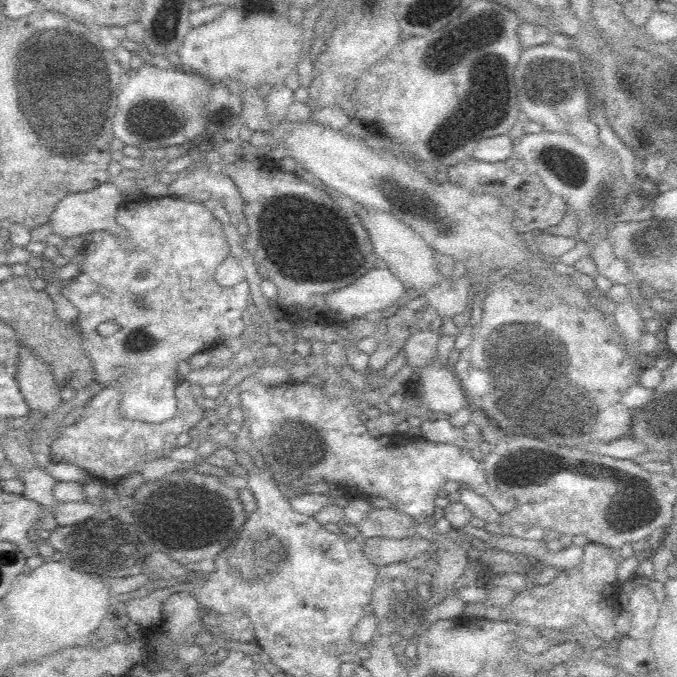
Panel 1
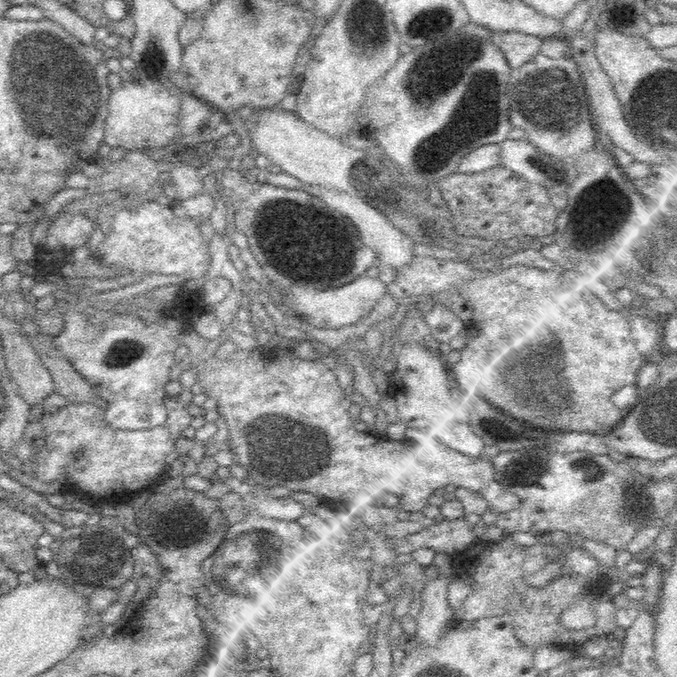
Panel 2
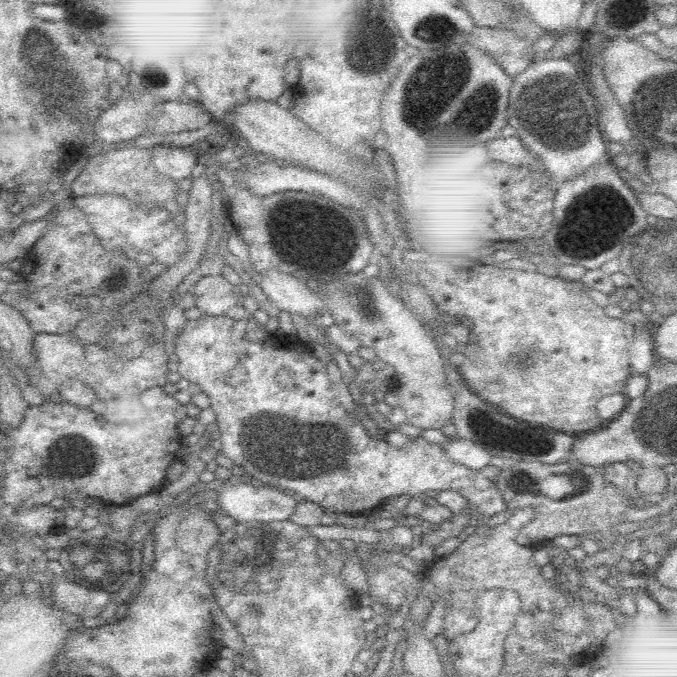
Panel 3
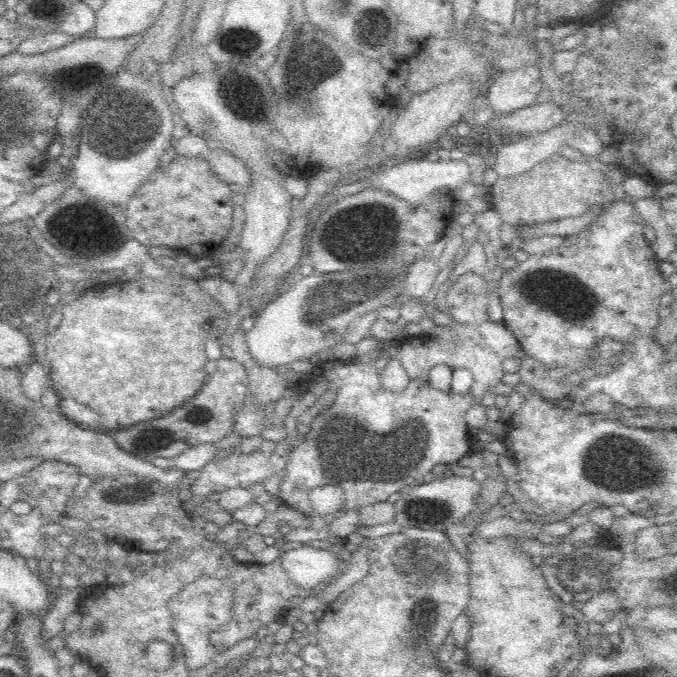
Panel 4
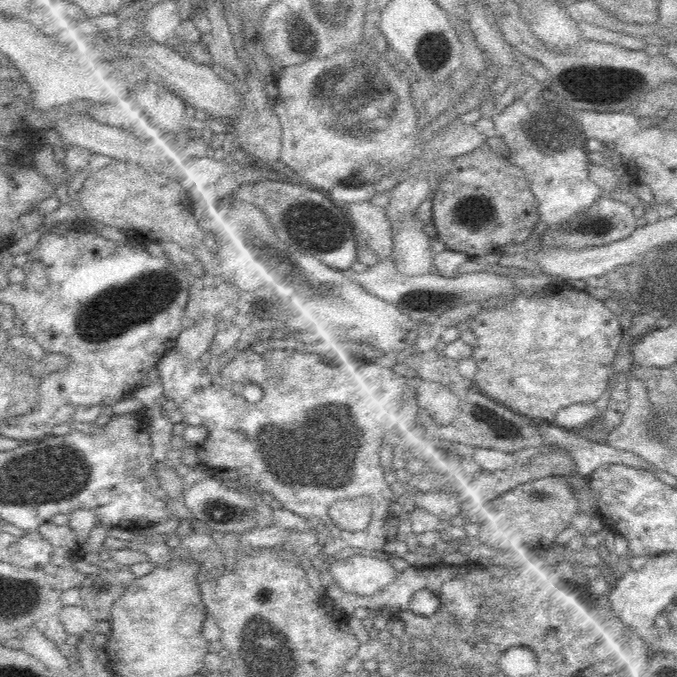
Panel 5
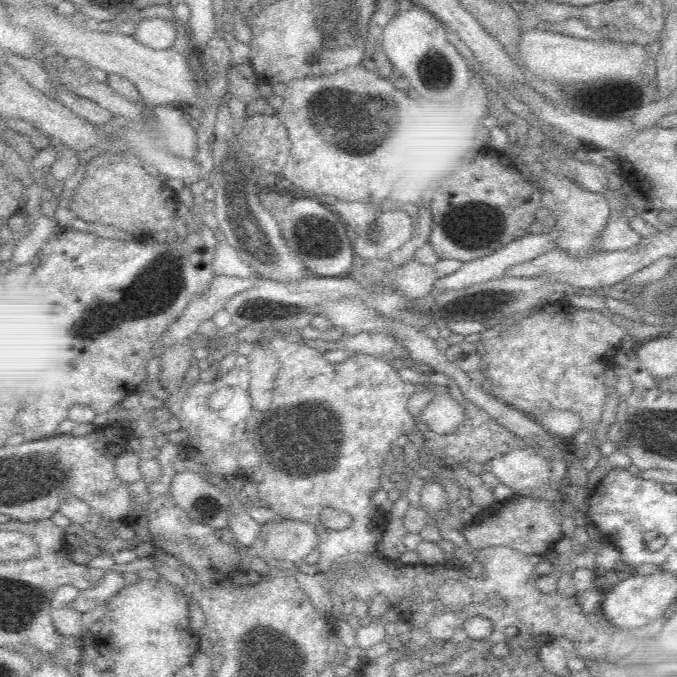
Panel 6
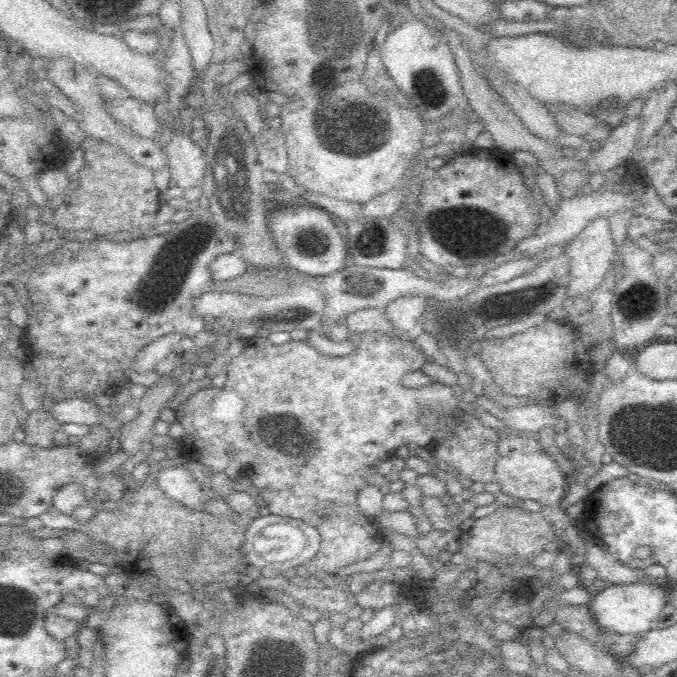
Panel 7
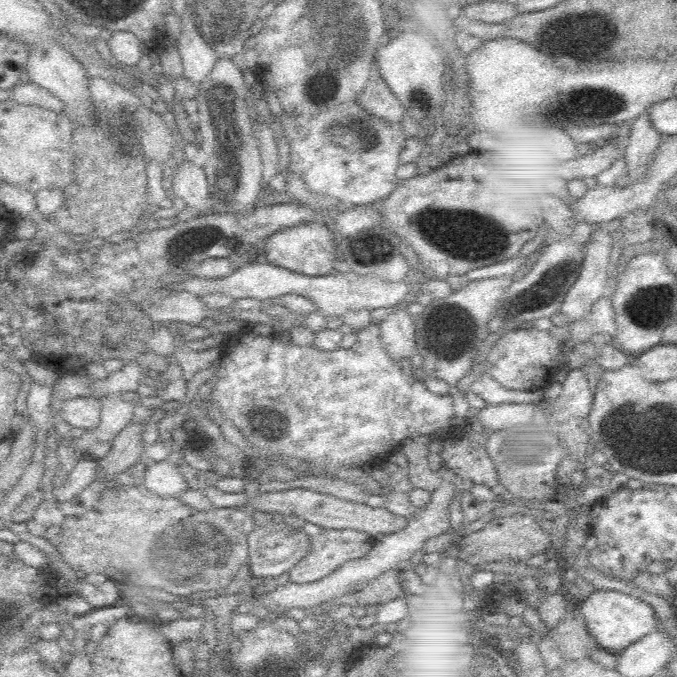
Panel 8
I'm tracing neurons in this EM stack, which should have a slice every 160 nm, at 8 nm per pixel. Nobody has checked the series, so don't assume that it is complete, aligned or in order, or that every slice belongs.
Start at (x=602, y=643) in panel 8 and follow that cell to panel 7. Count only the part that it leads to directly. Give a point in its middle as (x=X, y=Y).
(x=634, y=610)

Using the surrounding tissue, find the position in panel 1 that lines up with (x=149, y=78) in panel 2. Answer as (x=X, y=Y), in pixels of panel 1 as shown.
(x=153, y=73)

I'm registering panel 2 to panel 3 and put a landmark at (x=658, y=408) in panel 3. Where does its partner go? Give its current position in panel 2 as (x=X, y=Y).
(x=662, y=403)

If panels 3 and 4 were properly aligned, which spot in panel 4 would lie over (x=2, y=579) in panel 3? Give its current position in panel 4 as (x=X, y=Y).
(x=674, y=579)

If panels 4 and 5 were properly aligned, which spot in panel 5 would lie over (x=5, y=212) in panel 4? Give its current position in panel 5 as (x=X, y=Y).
(x=667, y=207)

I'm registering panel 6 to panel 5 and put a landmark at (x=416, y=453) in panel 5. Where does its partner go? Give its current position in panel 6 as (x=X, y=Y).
(x=410, y=450)

